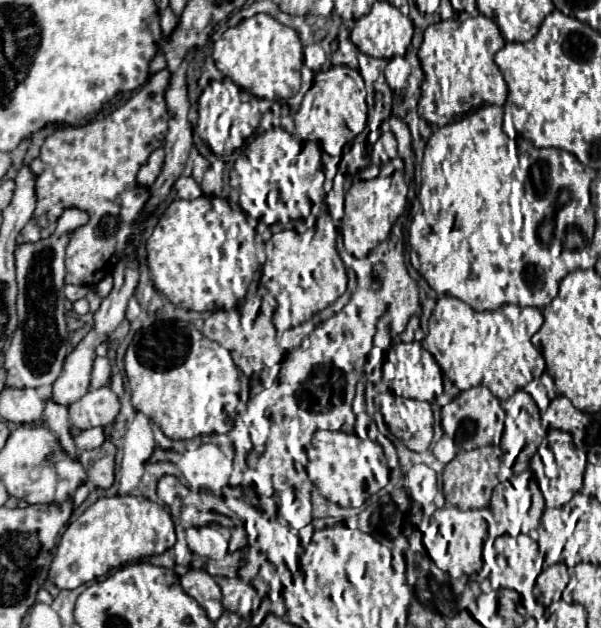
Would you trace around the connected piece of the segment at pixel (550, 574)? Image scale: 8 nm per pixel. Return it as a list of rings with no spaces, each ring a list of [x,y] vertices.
[[[554,564],[543,569],[536,580],[542,604],[548,606],[553,601],[560,600],[569,581],[570,576],[565,564]]]

